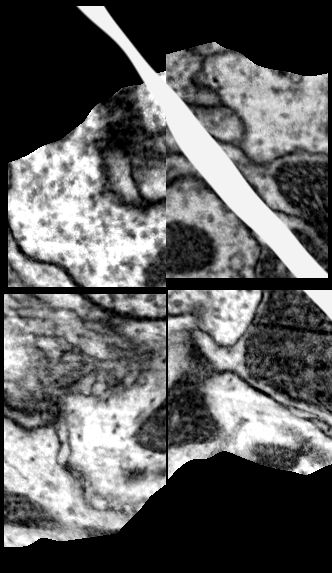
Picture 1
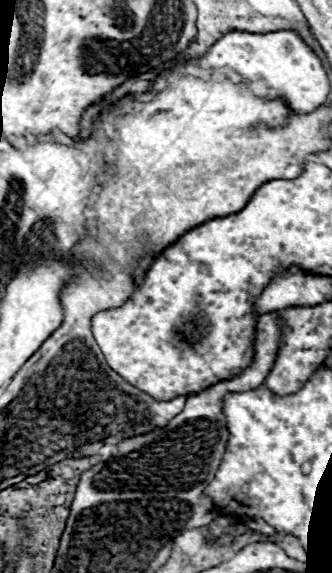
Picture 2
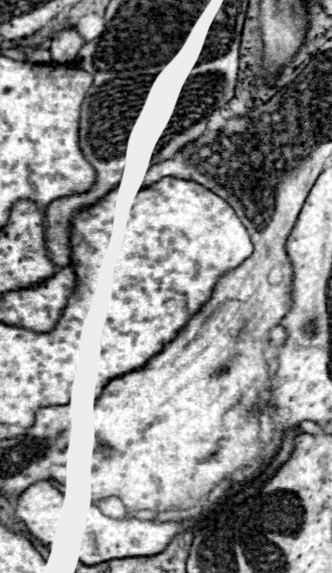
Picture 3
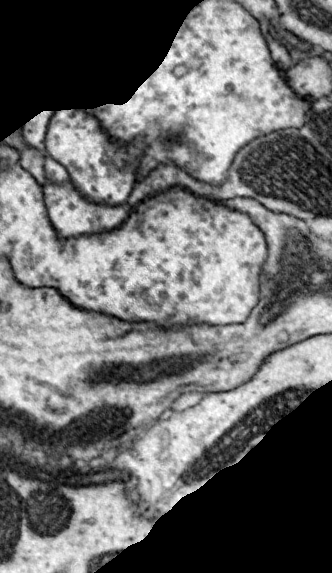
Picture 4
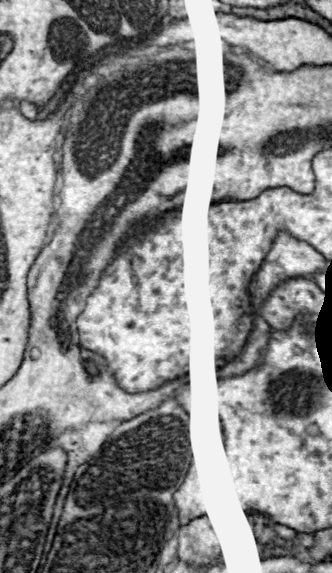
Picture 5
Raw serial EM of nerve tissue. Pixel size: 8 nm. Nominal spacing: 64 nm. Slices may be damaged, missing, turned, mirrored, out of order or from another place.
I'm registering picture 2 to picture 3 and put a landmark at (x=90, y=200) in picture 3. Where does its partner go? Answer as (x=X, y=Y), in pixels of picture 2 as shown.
(x=222, y=380)

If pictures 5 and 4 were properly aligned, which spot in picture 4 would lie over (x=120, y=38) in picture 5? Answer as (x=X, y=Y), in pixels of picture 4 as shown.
(x=5, y=480)

